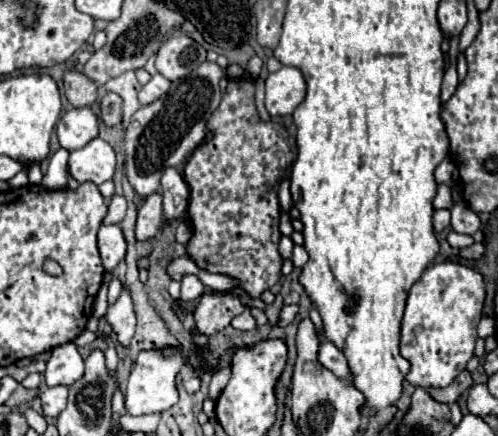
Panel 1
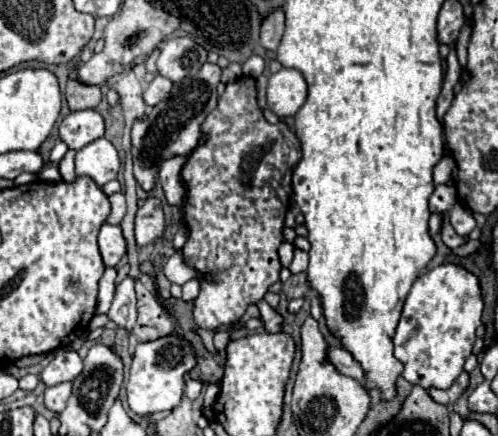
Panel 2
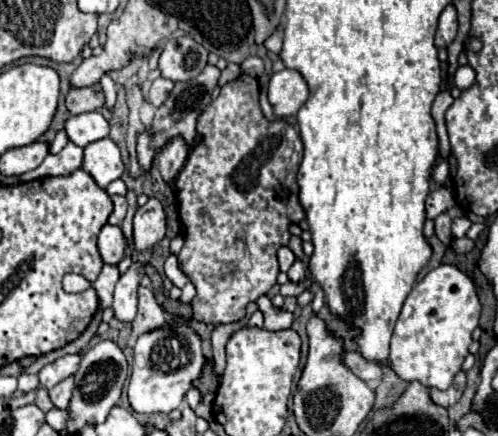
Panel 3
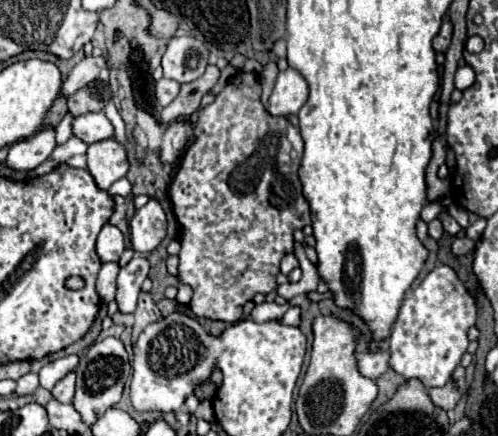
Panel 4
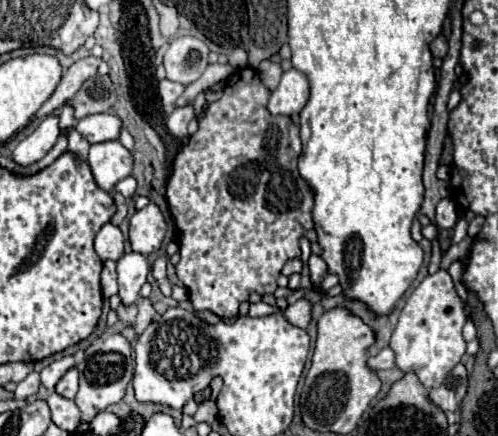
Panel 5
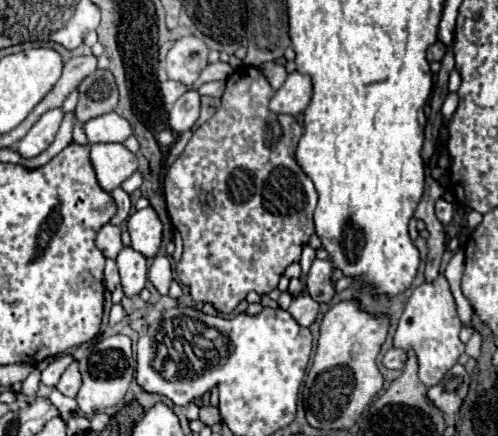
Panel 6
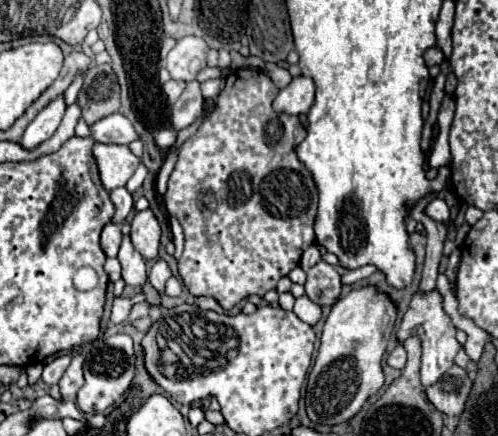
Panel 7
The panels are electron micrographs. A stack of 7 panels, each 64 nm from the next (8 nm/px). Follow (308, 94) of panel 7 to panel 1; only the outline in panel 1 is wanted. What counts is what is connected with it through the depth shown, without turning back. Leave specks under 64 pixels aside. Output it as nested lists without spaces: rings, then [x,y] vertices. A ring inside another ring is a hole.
[[[282,66],[266,78],[266,110],[272,116],[292,114],[306,96],[302,72],[292,66]]]

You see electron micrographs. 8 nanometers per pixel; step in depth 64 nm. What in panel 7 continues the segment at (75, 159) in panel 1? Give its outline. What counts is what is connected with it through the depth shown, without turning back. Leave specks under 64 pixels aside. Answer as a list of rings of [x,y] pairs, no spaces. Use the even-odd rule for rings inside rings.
[[[94,144],[92,156],[98,164],[100,182],[108,192],[124,186],[140,164],[140,158],[134,156],[128,146],[118,144]]]

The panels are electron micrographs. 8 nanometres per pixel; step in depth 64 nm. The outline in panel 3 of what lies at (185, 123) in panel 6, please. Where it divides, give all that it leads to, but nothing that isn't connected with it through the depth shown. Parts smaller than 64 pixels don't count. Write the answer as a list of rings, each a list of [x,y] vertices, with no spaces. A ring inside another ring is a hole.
[[[176,138],[172,140],[172,144],[164,146],[158,154],[158,170],[164,178],[164,182],[168,182],[170,186],[174,186],[174,180],[180,172],[180,168],[184,166],[188,158],[188,146],[184,144],[184,140]]]

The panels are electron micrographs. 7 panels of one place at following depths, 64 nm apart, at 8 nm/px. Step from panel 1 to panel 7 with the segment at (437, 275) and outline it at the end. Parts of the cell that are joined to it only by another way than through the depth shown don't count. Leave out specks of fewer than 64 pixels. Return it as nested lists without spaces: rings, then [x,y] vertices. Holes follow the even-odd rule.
[[[434,288],[430,292],[422,292],[418,290],[412,300],[410,306],[402,318],[402,324],[398,328],[397,339],[403,343],[410,336],[418,336],[422,342],[422,368],[420,368],[420,378],[424,386],[432,386],[448,368],[452,368],[454,364],[454,356],[458,354],[458,350],[462,348],[460,342],[456,340],[456,326],[452,324],[450,316],[446,314],[444,306],[442,306],[442,294]]]

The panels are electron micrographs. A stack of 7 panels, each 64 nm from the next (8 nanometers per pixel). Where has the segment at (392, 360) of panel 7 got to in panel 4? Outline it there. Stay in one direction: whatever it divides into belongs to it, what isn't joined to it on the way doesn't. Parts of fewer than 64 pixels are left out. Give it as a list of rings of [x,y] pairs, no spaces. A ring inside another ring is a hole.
[[[382,348],[376,354],[360,354],[360,350],[356,350],[354,356],[360,374],[370,380],[378,380],[388,370],[388,348]]]

